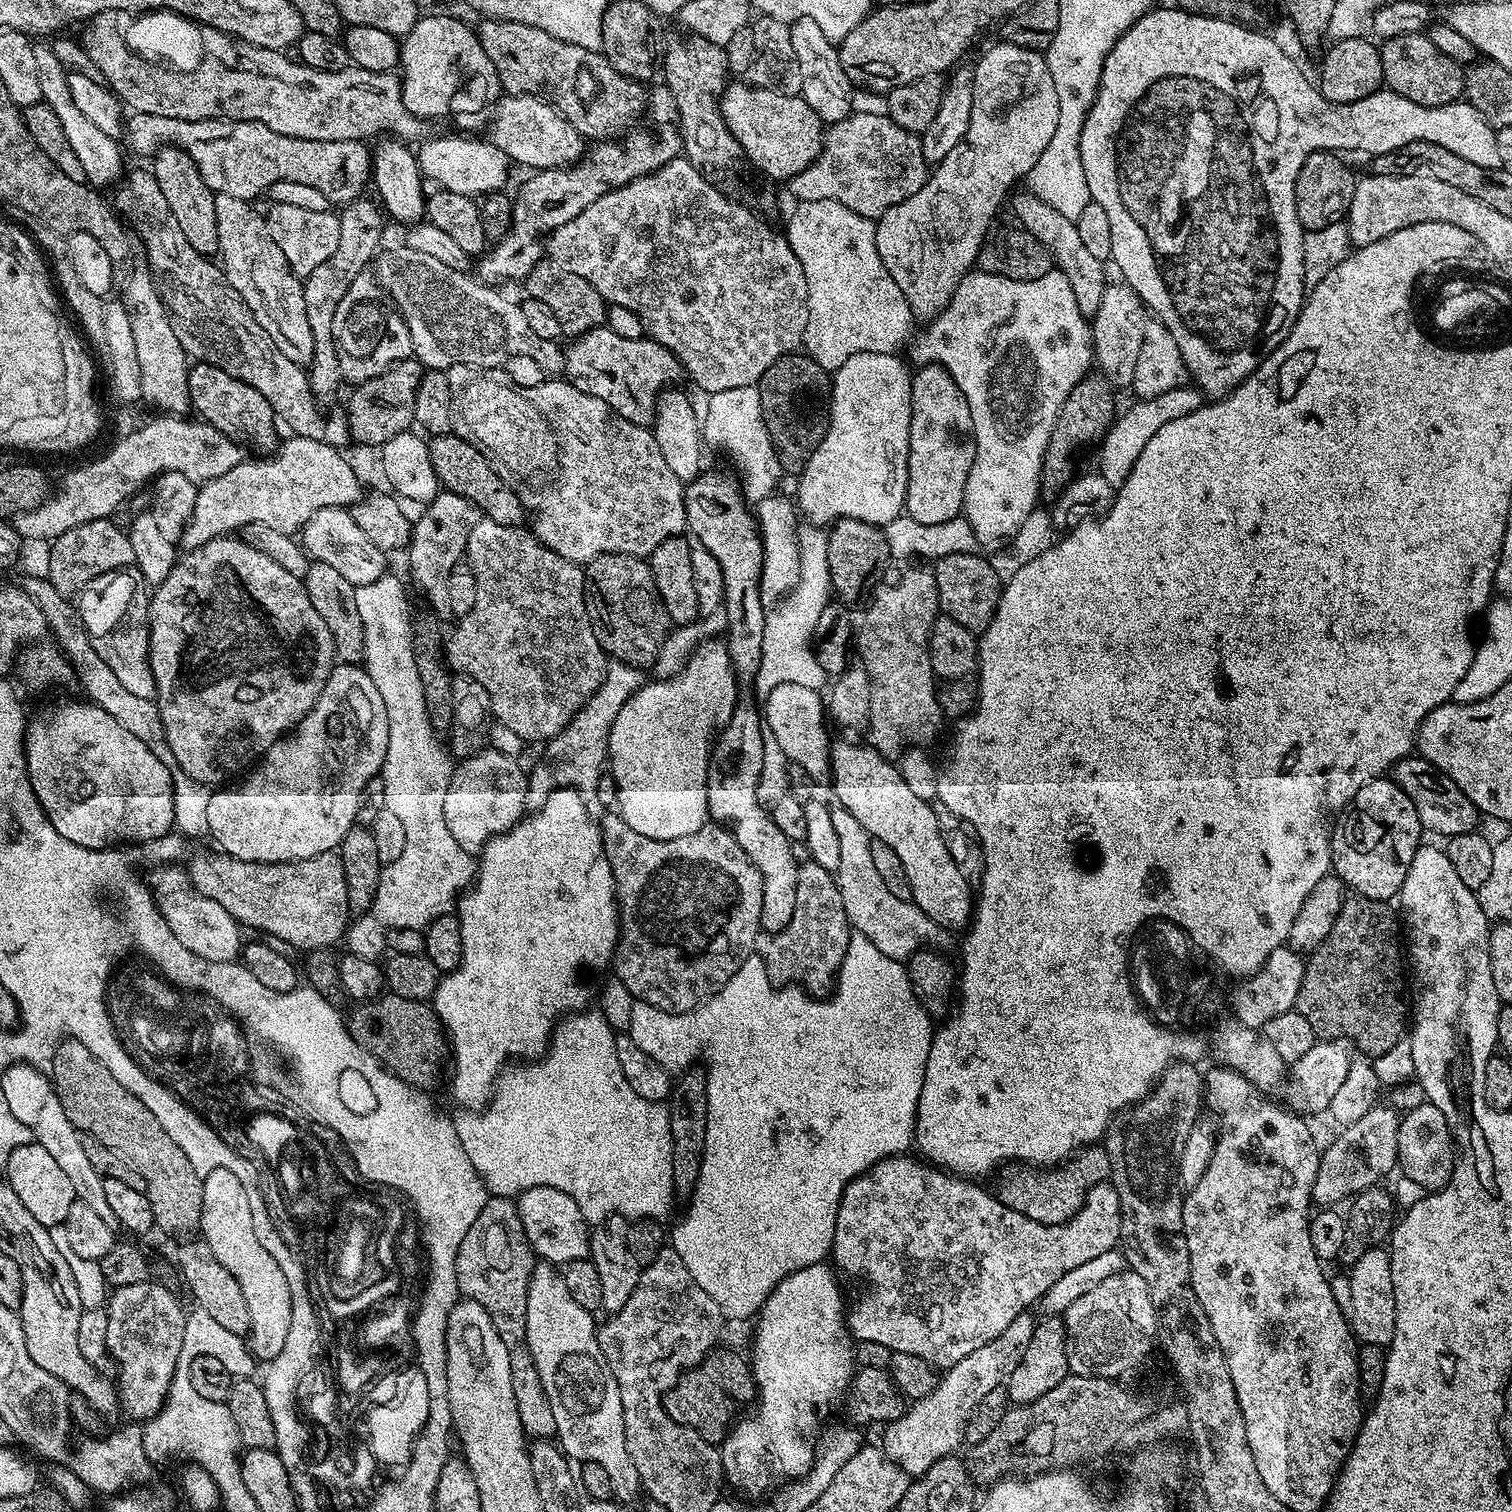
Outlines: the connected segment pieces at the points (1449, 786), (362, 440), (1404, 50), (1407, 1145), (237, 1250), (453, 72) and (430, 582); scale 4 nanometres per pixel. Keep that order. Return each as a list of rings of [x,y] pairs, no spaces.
[[[1419,754],[1403,756],[1390,769],[1390,778],[1406,793],[1406,798],[1414,802],[1414,810],[1418,810],[1418,822],[1425,833],[1433,832],[1436,836],[1447,838],[1477,831],[1482,813],[1454,786],[1454,782],[1442,770],[1438,770],[1429,760]]]
[[[409,358],[400,360],[382,374],[364,380],[351,389],[352,397],[348,400],[348,435],[360,444],[376,444],[382,446],[390,442],[398,434],[409,431],[413,427],[414,398],[418,394],[418,382],[425,374],[419,360]]]
[[[1402,34],[1379,45],[1384,84],[1391,91],[1418,102],[1418,106],[1446,106],[1454,104],[1464,94],[1465,69],[1454,58],[1446,58],[1427,34]]]
[[[1425,1102],[1400,1116],[1398,1168],[1402,1175],[1418,1182],[1418,1186],[1426,1190],[1444,1188],[1452,1181],[1452,1171],[1456,1169],[1454,1141],[1446,1114],[1442,1114],[1438,1106]]]
[[[214,1167],[210,1174],[203,1178],[202,1218],[200,1219],[199,1233],[201,1239],[207,1242],[214,1258],[233,1274],[242,1288],[243,1298],[250,1311],[251,1332],[248,1336],[248,1347],[259,1361],[267,1362],[274,1358],[282,1350],[286,1342],[287,1331],[290,1330],[291,1301],[290,1286],[279,1269],[274,1258],[270,1257],[269,1251],[262,1248],[258,1242],[258,1236],[254,1231],[254,1220],[251,1217],[250,1196],[246,1193],[245,1181],[232,1170],[225,1167]]]
[[[436,14],[421,15],[412,29],[402,37],[398,68],[402,73],[404,105],[408,112],[429,122],[445,116],[460,127],[457,129],[472,130],[468,128],[476,128],[480,124],[476,115],[484,111],[487,113],[502,95],[498,70],[494,70],[494,62],[490,62],[486,50],[482,50],[482,42],[473,29],[471,32],[462,21],[452,16],[432,15]]]
[[[447,490],[436,493],[433,500],[428,501],[420,517],[415,517],[412,525],[412,540],[407,546],[408,572],[416,583],[418,591],[424,595],[431,611],[437,617],[444,618],[449,615],[450,597],[447,582],[450,579],[450,570],[465,559],[468,551],[468,539],[474,526],[482,518],[482,513],[474,502],[462,498],[462,494],[454,494]]]

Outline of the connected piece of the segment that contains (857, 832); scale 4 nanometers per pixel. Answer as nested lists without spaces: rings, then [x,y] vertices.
[[[839,806],[830,807],[830,819],[834,822],[834,830],[838,833],[838,843],[841,859],[838,861],[838,870],[835,872],[836,885],[842,894],[842,906],[848,915],[849,925],[855,931],[870,938],[882,954],[901,962],[907,961],[915,952],[927,949],[929,946],[944,946],[949,933],[935,924],[923,910],[912,903],[890,894],[886,882],[882,882],[874,867],[870,846],[872,835],[850,814],[850,810]]]

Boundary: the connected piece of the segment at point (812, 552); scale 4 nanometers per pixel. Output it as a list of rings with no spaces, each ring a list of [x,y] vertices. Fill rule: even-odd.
[[[806,526],[799,529],[801,554],[801,578],[795,588],[779,601],[767,613],[764,621],[764,637],[762,638],[762,662],[758,684],[764,690],[782,686],[786,682],[794,682],[798,686],[810,686],[817,690],[829,683],[830,677],[816,661],[814,637],[818,618],[822,610],[830,603],[833,595],[830,582],[830,570],[826,558],[828,534],[823,527]]]

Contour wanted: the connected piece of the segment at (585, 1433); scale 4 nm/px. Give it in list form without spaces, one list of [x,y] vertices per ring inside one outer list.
[[[537,1263],[532,1269],[532,1277],[528,1283],[526,1300],[526,1326],[524,1341],[532,1355],[534,1366],[538,1370],[538,1378],[542,1378],[542,1386],[546,1398],[550,1402],[550,1410],[556,1423],[555,1439],[565,1456],[576,1462],[598,1462],[598,1466],[606,1469],[610,1478],[612,1495],[621,1504],[631,1505],[632,1500],[642,1496],[642,1485],[637,1467],[626,1450],[626,1432],[623,1429],[622,1394],[619,1393],[618,1382],[606,1362],[606,1354],[598,1346],[598,1320],[578,1302],[570,1290],[566,1290],[564,1273],[557,1265]]]

